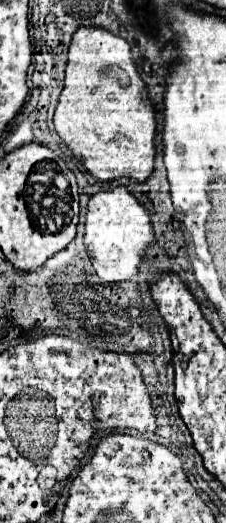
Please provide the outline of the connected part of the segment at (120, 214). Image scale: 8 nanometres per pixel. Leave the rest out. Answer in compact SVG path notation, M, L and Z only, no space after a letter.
M125 186L95 192L89 198L85 218L85 246L91 256L93 268L103 282L131 280L139 270L139 262L145 248L153 240L155 238L149 214Z

